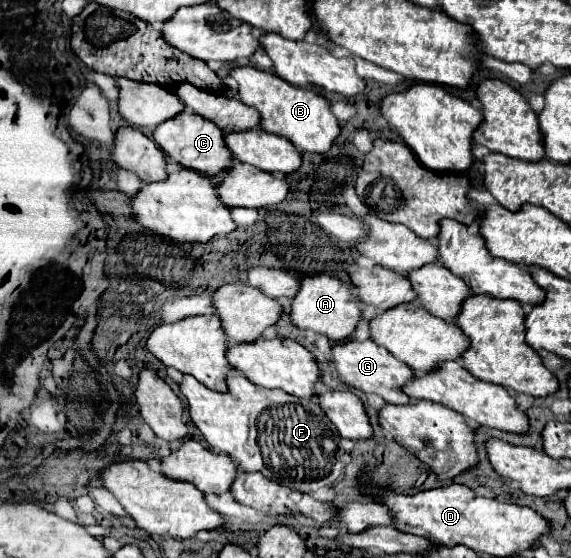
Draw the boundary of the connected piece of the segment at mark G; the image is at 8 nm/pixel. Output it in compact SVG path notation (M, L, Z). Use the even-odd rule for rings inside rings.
M353 339L353 341L347 341L347 343L335 345L333 347L333 357L335 357L333 367L337 369L339 377L347 385L351 385L355 389L361 389L365 393L377 393L387 403L395 403L395 405L409 405L409 403L413 403L413 399L403 393L403 387L409 381L415 379L415 371L407 363L395 359L385 347L381 347L381 345L373 343L373 341L363 341L361 343L361 341Z

